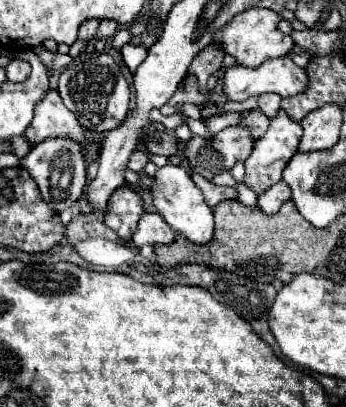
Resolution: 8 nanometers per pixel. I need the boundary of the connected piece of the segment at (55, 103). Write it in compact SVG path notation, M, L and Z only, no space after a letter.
M48 91L46 97L36 105L34 119L30 127L24 131L26 141L34 147L50 137L66 137L80 143L84 159L94 163L100 155L100 145L94 137L76 121L72 111L68 111L58 95L58 91Z

